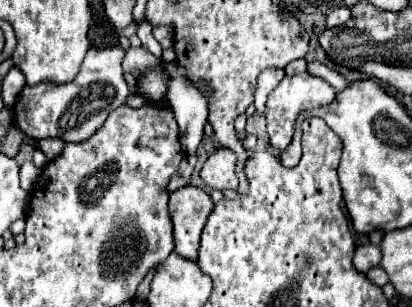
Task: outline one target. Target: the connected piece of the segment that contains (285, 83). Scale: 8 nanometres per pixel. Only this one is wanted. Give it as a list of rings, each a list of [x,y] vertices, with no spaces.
[[[308,72],[298,74],[298,76],[284,76],[280,80],[280,84],[272,90],[272,94],[268,96],[266,102],[266,126],[268,126],[268,142],[272,148],[276,148],[278,152],[282,152],[284,148],[288,148],[290,140],[292,140],[292,124],[296,120],[296,116],[302,110],[308,108],[316,108],[316,106],[324,106],[336,100],[336,90],[322,78],[310,76]]]

